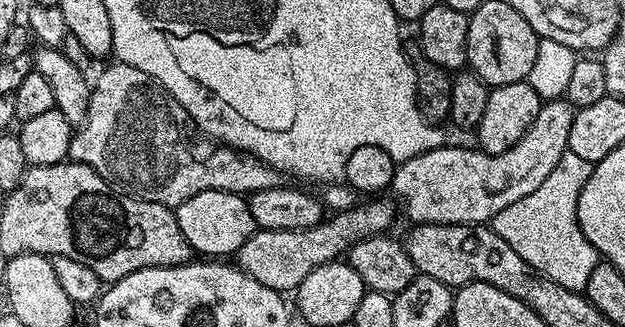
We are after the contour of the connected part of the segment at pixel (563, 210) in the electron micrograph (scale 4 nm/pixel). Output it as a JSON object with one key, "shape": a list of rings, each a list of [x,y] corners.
{"shape":[[[567,151],[561,162],[557,162],[553,174],[549,174],[533,194],[521,198],[521,202],[513,202],[513,206],[505,206],[493,221],[495,233],[505,238],[533,270],[574,292],[586,289],[593,266],[601,263],[599,251],[585,238],[577,222],[577,202],[585,182],[589,182],[592,167],[585,158],[577,158],[577,154]]]}

